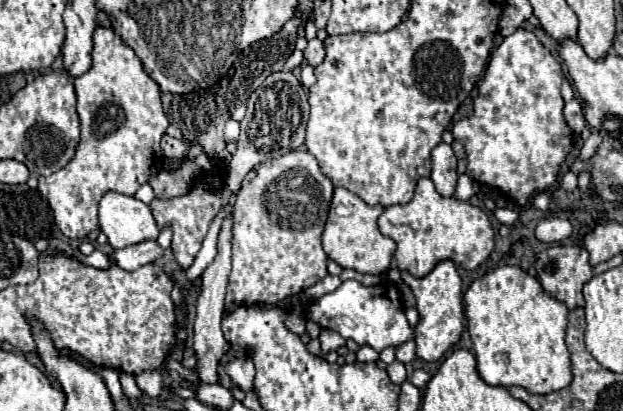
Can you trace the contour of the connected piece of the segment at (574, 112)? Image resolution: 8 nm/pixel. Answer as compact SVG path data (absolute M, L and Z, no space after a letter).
M572 99L570 103L564 105L564 119L566 119L568 127L570 127L576 135L580 135L582 129L586 127L586 119L584 119L584 115L582 115L582 107L580 107L580 103L578 103L576 99Z

